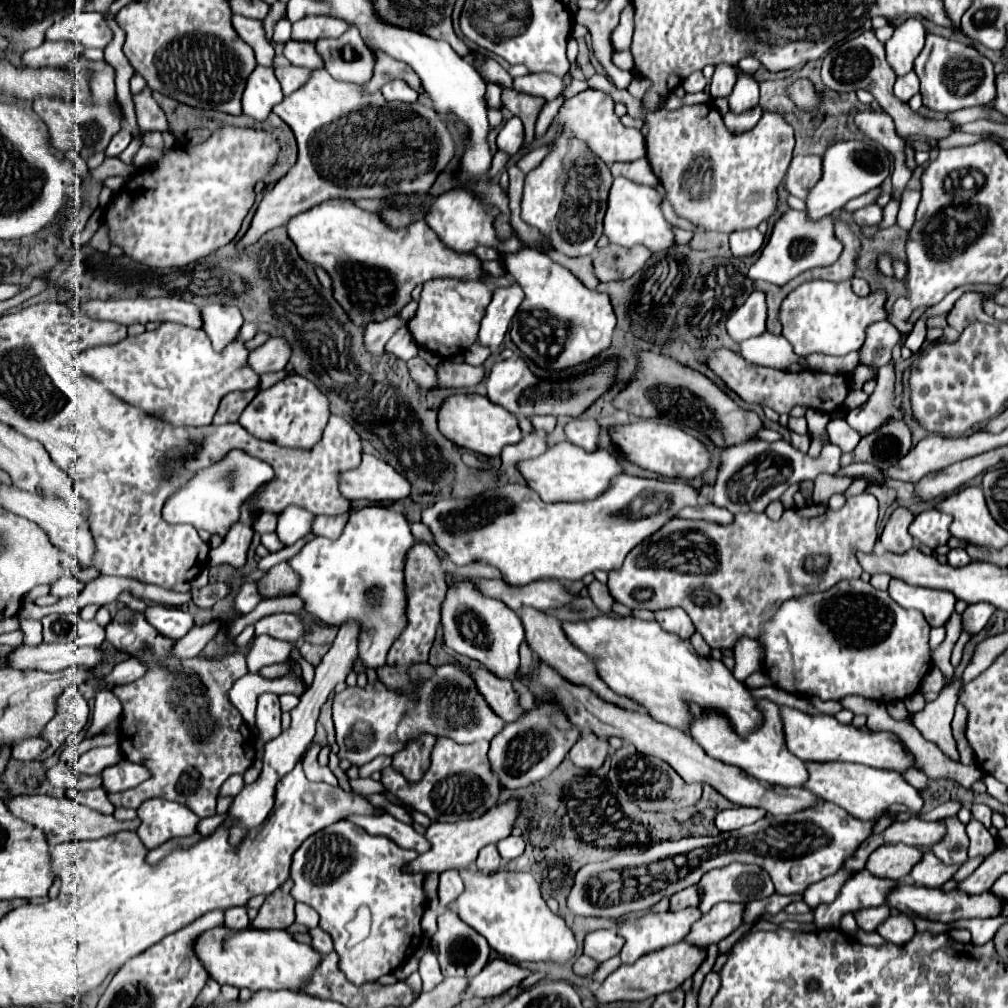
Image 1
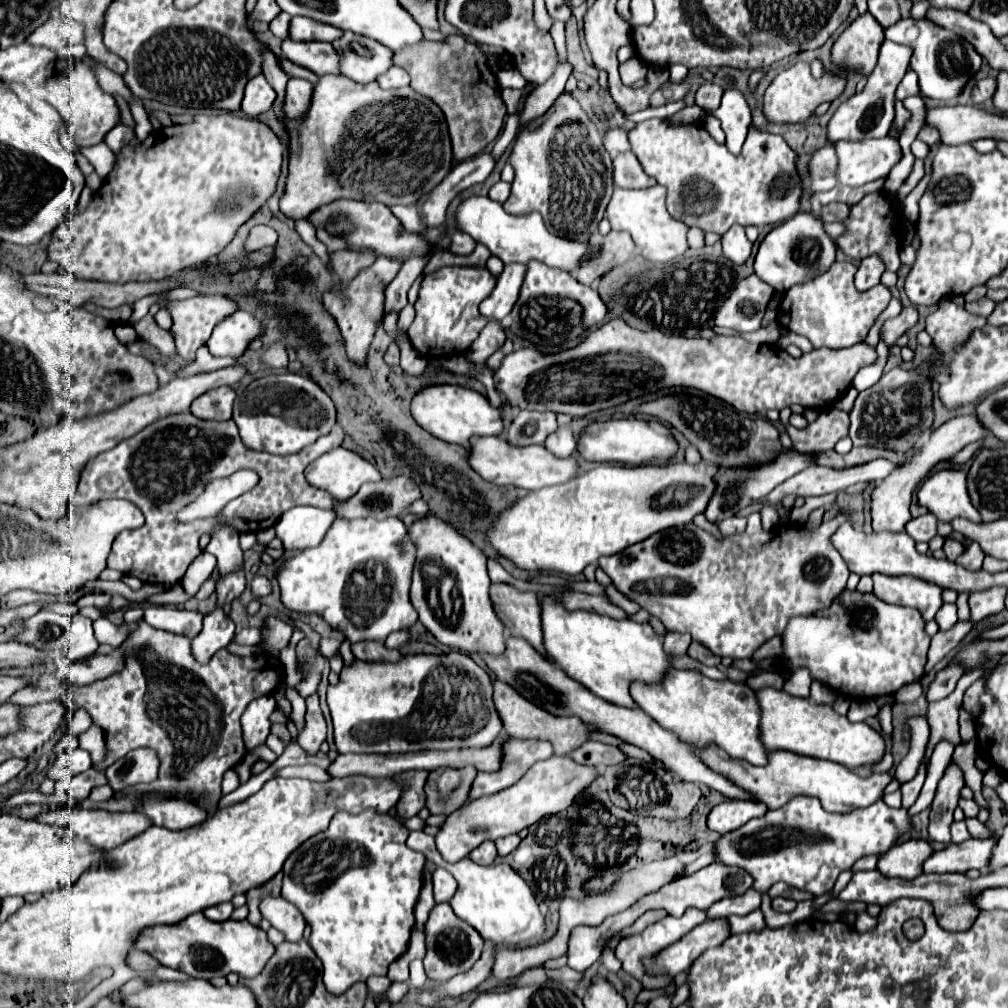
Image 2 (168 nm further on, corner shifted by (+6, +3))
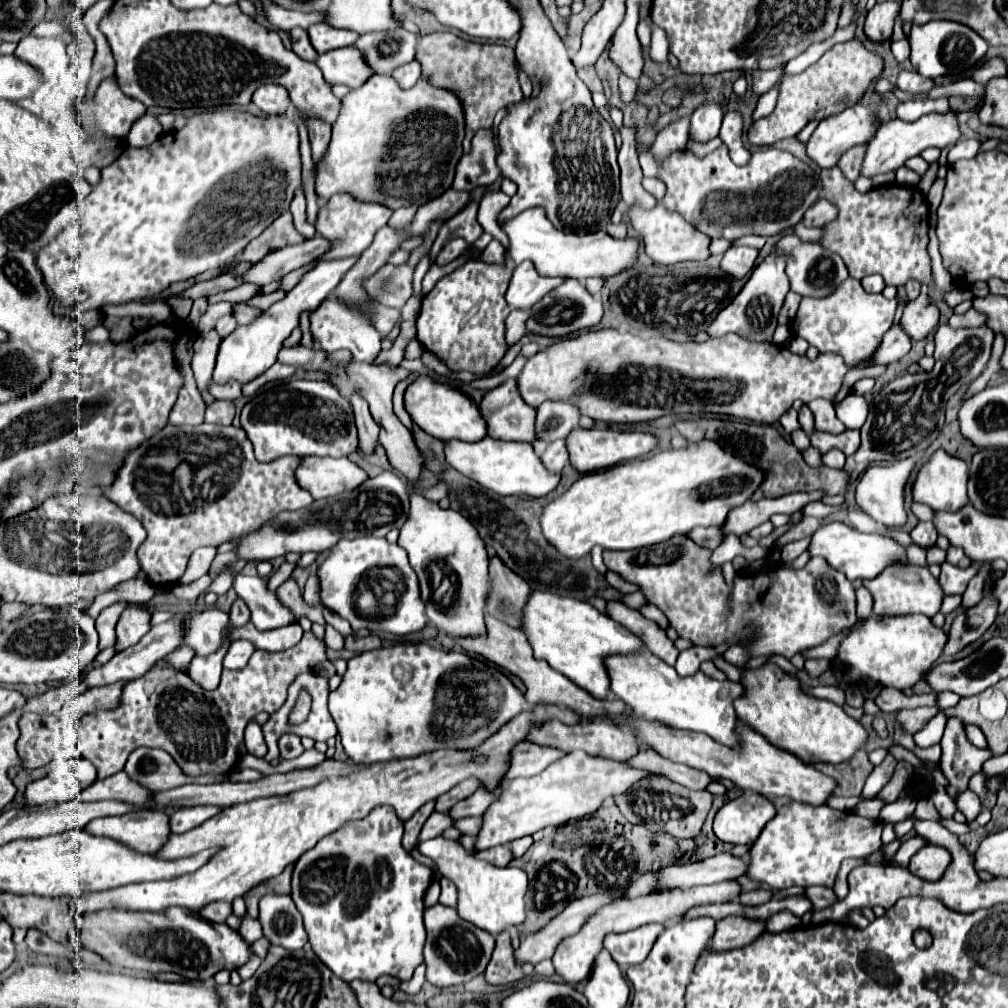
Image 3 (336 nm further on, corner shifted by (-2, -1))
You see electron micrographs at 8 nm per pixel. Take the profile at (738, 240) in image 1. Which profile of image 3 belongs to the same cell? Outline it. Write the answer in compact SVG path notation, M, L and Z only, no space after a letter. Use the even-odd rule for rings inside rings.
M733 246L725 252L723 260L721 260L721 270L725 270L727 274L731 274L735 280L745 278L755 264L757 258L757 250L755 248L747 248L747 246Z

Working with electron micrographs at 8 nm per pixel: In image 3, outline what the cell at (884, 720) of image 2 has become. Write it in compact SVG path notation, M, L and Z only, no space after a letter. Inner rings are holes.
M888 752L884 761L879 766L875 767L867 778L861 795L863 795L865 799L875 797L881 788L890 780L897 763L898 761L894 756Z

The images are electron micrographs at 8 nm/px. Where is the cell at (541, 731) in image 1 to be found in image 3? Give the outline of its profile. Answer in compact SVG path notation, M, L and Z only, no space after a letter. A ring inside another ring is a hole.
M479 788L473 796L469 796L469 800L463 800L463 802L457 802L447 814L453 818L453 820L459 820L459 818L465 818L465 816L481 816L489 804L493 804L493 800L501 794L501 790L495 790L495 792L485 792L483 788Z

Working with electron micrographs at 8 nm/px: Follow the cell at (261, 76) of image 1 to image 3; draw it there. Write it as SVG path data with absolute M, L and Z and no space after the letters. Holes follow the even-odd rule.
M263 84L255 90L253 102L259 106L263 114L285 114L287 106L291 102L289 92L279 84Z

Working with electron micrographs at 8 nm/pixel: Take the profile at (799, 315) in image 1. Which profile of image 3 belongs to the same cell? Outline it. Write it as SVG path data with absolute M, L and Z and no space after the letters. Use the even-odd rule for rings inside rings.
M849 278L837 292L833 292L833 296L821 300L803 298L791 330L795 336L805 338L819 352L839 354L845 364L857 368L857 364L869 360L879 348L883 334L887 332L889 324L893 324L895 306L897 300L887 300L883 294L867 294L859 280Z

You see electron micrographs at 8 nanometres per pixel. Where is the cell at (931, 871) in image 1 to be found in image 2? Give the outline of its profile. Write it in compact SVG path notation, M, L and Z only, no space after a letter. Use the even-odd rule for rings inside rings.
M997 838L991 840L967 840L963 844L949 844L947 848L933 852L923 862L925 874L949 874L957 872L963 874L967 870L981 870L985 872L985 864L989 864L989 852Z

